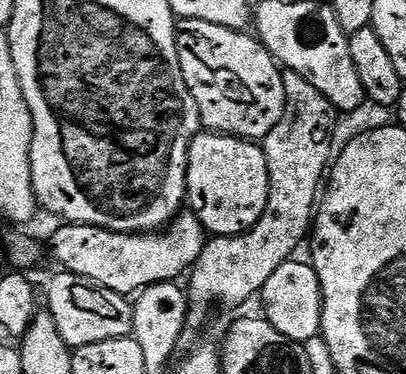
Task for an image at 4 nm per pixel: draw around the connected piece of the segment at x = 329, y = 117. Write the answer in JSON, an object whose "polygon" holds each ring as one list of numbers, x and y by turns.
{"polygon":[[285,70,282,71,281,77,285,87,283,118,277,123,275,130,271,130,271,134,267,134,263,141,269,171,267,206,259,222,255,222,251,230,238,236,213,236,206,239,203,254,199,254,199,258,193,263,187,276,189,313,181,335,180,347,182,349,192,349,198,343,197,331,204,326,209,311,216,304,221,308,237,308,240,304,247,303,252,296,254,299,261,293,263,286,267,286,267,278,271,278,271,274,275,274,279,266,283,266,298,255,297,247,304,240,306,243,310,235,315,209,319,203,319,193,322,191,323,181,326,179,327,169,331,164,331,153,334,151,333,116,335,117,335,109,327,102,327,98,323,98,323,94,319,94,319,90,315,90,315,86,311,86,311,82,307,82,299,74]]}

